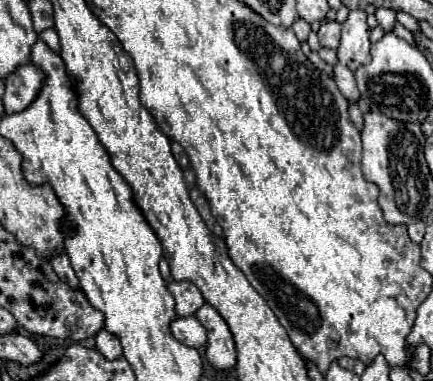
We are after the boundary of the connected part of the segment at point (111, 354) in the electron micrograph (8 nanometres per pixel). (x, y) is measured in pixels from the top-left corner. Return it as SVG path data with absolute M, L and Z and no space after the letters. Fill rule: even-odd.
M106 329L98 331L96 335L96 349L108 359L108 361L114 361L116 357L122 357L122 345L118 341L116 335L108 333Z

